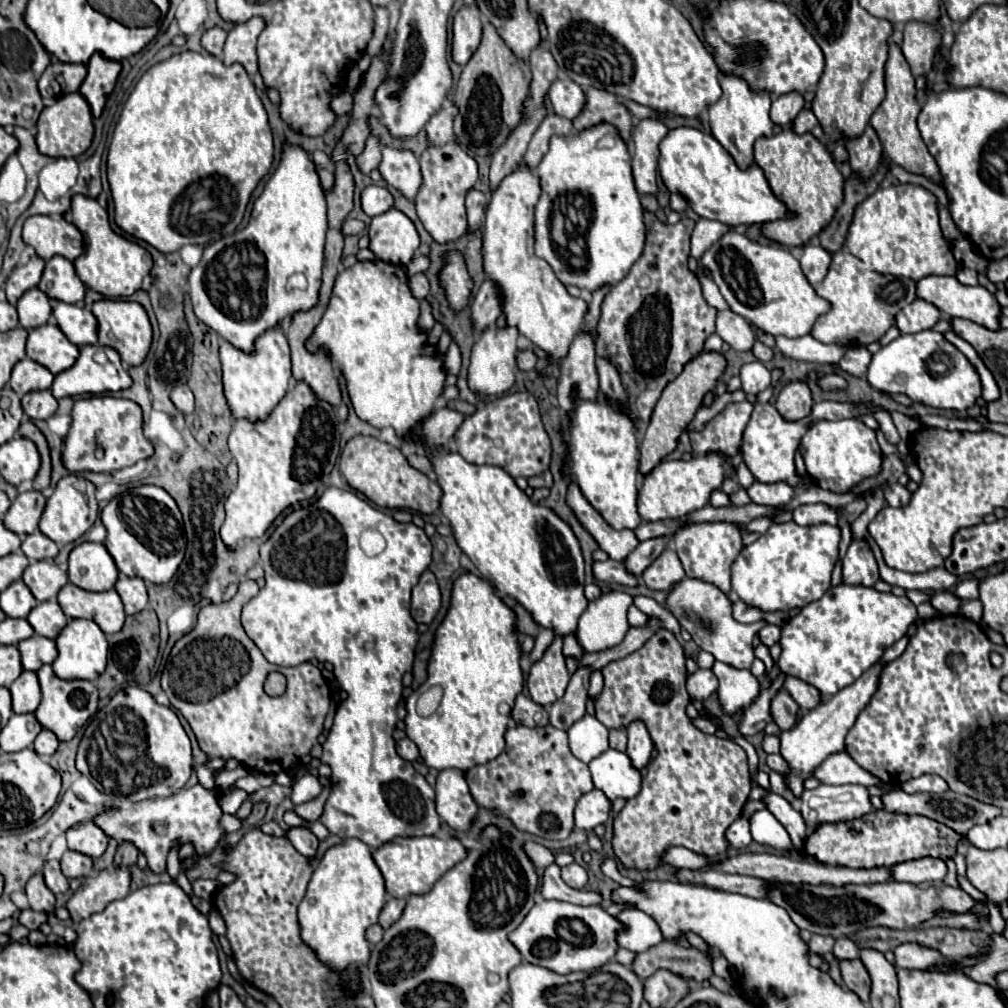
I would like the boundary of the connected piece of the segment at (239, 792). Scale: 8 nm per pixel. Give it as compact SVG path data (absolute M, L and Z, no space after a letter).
M231 787L227 791L223 791L223 801L219 801L219 805L223 805L223 813L235 815L235 811L241 807L241 803L247 799L247 793L239 787Z

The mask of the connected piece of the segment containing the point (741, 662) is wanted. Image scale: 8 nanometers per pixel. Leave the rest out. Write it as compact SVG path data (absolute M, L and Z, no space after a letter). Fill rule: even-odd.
M685 577L683 581L675 583L671 591L667 593L665 607L675 615L675 619L681 623L683 629L689 631L693 641L703 649L709 651L717 661L729 663L737 669L749 669L755 655L753 655L753 637L755 633L767 625L767 621L759 621L755 625L743 625L737 623L731 615L731 601L729 597L717 589L715 585L699 579Z

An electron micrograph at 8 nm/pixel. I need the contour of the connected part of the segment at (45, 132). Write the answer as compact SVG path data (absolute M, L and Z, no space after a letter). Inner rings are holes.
M67 93L67 97L59 97L55 105L45 107L37 121L37 147L41 153L49 157L77 157L85 153L93 139L93 117L91 107L83 99L81 93Z

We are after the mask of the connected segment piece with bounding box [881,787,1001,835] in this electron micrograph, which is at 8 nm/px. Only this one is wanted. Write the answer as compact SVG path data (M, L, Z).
M895 787L891 791L887 791L883 797L883 809L889 811L889 813L905 813L905 815L925 815L929 819L935 819L951 829L955 829L957 833L965 835L973 825L979 825L979 823L987 823L991 819L995 819L997 815L1001 815L1001 809L995 807L995 805L987 805L987 803L981 803L981 801L975 801L967 795L961 795L961 793L953 793L953 791L945 791L941 795L937 793L905 793L901 787Z

